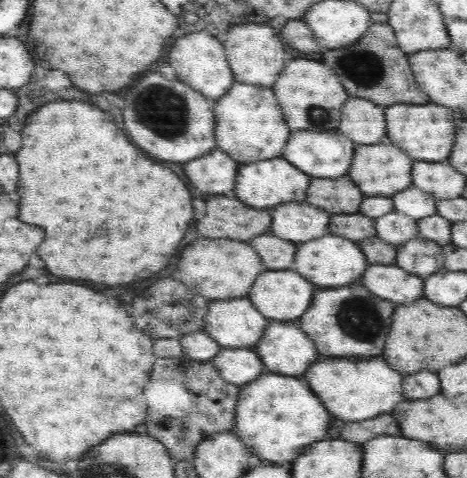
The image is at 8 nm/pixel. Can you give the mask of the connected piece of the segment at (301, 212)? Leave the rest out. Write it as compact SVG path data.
M296 202L274 208L270 232L284 240L304 242L328 234L328 224L330 224L328 212L306 202Z

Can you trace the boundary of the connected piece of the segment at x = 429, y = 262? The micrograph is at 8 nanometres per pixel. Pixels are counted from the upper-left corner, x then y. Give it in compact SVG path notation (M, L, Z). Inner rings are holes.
M422 236L397 245L394 264L418 276L430 276L445 268L442 245Z

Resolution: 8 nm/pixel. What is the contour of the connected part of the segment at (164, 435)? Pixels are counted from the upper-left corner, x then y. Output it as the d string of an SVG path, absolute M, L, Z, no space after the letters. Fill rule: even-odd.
M186 354L174 358L158 358L152 378L144 390L148 402L146 432L160 438L174 461L191 461L200 442L219 433L235 429L235 406L240 386L226 382L212 361L197 361Z

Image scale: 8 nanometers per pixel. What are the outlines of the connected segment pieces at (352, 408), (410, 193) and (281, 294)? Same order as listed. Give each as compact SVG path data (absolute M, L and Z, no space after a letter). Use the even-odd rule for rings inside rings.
M328 358L316 360L307 370L308 372L304 372L304 378L310 390L324 402L330 414L344 422L358 422L390 413L400 400L404 400L402 374L392 370L380 358L360 362L352 362L346 358Z
M416 186L399 190L398 194L392 196L392 202L398 212L404 212L415 219L434 216L437 213L438 200Z
M267 269L259 274L246 296L268 319L292 320L310 308L318 290L297 272Z

